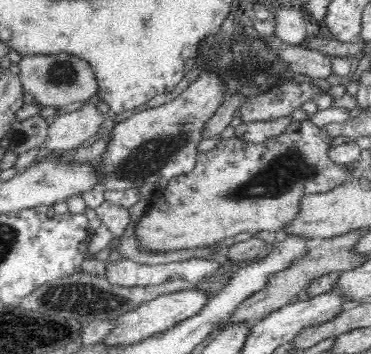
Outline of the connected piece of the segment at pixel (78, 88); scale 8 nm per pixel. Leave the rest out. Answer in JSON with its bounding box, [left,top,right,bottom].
[18,54,98,108]

